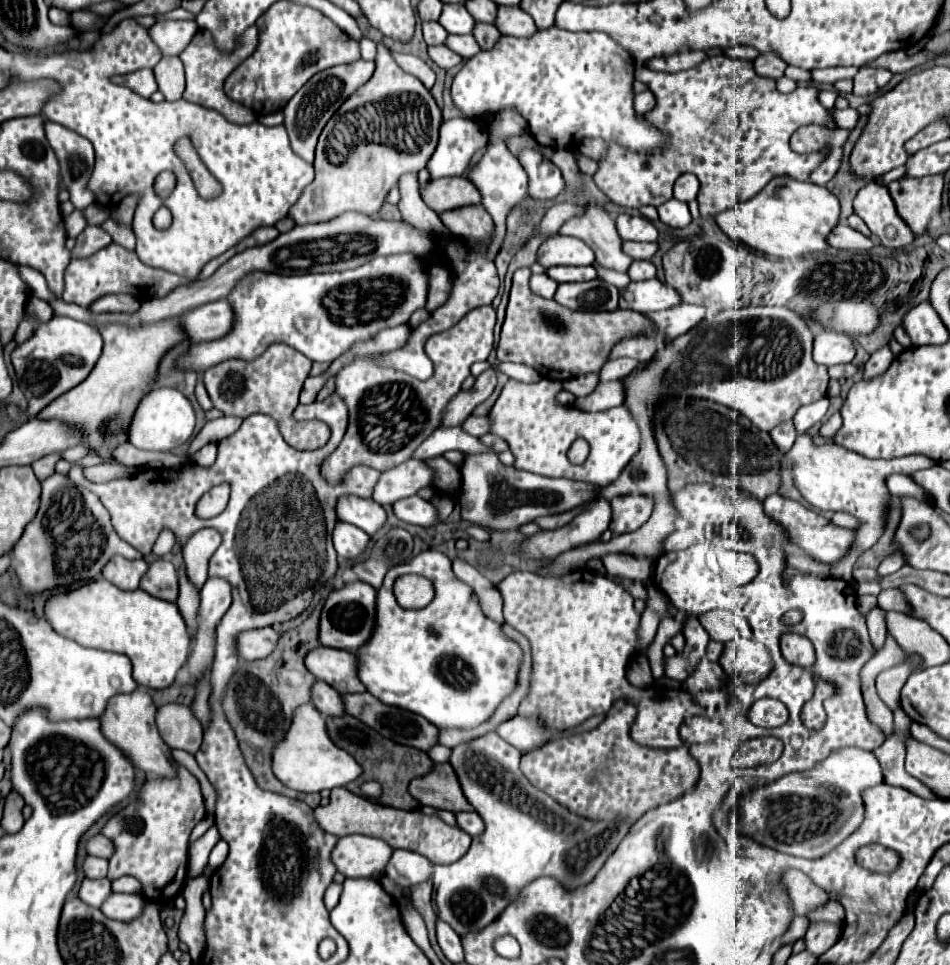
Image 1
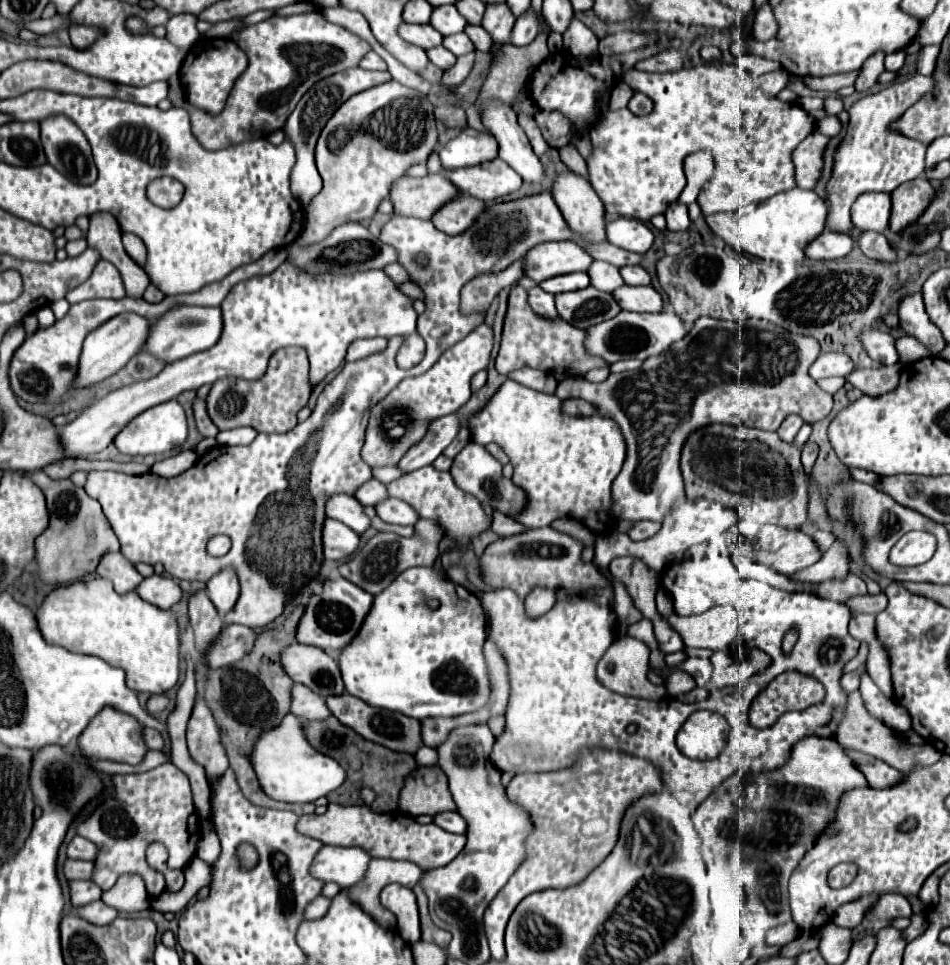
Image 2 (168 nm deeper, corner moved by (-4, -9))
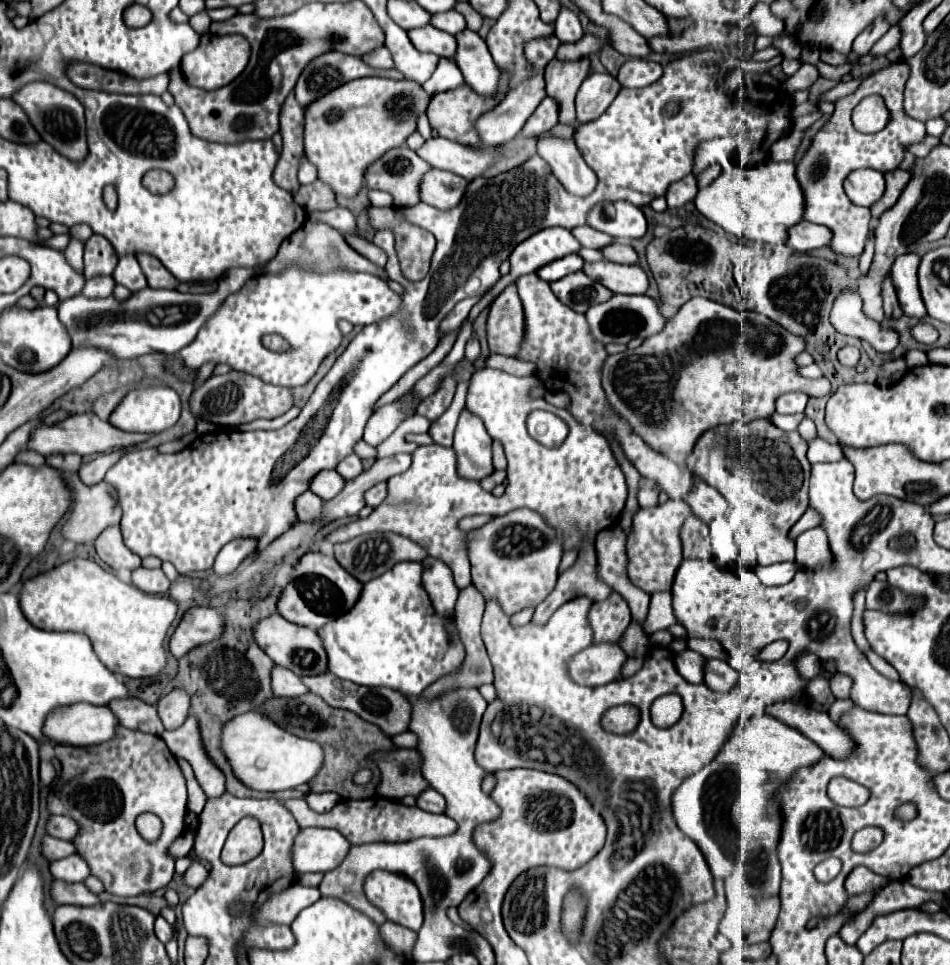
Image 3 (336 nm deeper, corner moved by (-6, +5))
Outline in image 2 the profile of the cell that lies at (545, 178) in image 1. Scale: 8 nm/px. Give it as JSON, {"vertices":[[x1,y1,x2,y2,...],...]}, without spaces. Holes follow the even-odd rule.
{"vertices":[[489,102,481,122,497,138,501,160,505,160,525,182,543,182,543,166,517,124,511,106,505,106,505,102]]}

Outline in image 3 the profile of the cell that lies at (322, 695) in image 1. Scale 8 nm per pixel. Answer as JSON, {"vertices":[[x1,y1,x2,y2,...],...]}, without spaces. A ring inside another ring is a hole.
{"vertices":[[283,666,273,668,271,680,273,680,271,686,273,686,273,692,277,698,297,698,297,696,309,694,309,688,303,684,303,680]]}

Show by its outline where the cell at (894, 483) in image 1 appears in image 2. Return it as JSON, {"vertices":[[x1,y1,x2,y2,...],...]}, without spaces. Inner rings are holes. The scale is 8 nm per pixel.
{"vertices":[[847,468,847,470,849,470,849,476,857,482,865,482,865,484,871,484,871,486,877,484,877,474,873,474,873,472,867,472,867,470,861,470,861,468]]}

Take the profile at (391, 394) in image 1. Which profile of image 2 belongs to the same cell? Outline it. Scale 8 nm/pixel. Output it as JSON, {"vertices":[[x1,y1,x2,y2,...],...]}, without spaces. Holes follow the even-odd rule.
{"vertices":[[479,324,461,342,451,346,435,362,431,370,427,370,421,376,401,380,393,392,389,392,377,406,373,406,361,458,369,466,395,466,413,444,421,442,431,420,441,418,445,414,453,414,469,400,471,396,469,380,475,372,487,368,491,348,493,348,491,326]]}

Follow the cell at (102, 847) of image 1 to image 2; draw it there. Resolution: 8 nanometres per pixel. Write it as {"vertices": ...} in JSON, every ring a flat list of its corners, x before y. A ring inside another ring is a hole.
{"vertices":[[75,836,67,846,67,858,79,858,79,860,95,860,97,846,89,842,87,838]]}

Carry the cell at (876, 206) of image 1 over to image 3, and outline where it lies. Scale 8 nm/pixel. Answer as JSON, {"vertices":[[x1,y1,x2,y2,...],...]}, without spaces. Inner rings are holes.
{"vertices":[[861,168,847,176,845,192,849,200,857,206,873,206,885,192,885,178,877,170]]}

